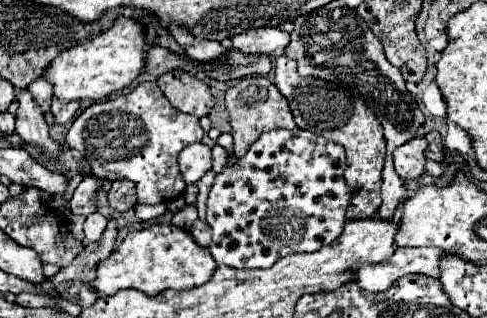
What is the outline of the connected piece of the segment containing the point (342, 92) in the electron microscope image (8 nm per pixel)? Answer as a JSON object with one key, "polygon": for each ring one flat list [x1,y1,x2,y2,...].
{"polygon":[[285,53,275,59,275,85,289,101,289,107,295,115,295,123,301,129,313,131,315,135,325,137,327,141,341,143,347,153,347,169,345,169,345,183,355,189,349,207,347,219,369,219,377,213,381,205,381,171,385,161,385,137,379,119,365,107,365,103,353,97,347,89,325,83,315,77,299,77,297,63,289,59]]}

